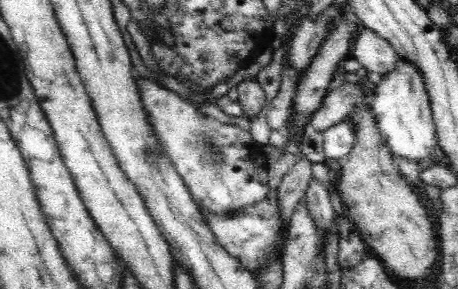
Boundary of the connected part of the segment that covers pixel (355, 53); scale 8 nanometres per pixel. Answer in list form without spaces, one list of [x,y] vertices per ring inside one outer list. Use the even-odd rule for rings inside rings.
[[[362,24],[357,26],[353,39],[354,48],[350,57],[356,59],[366,71],[383,77],[396,68],[398,55],[386,39]]]

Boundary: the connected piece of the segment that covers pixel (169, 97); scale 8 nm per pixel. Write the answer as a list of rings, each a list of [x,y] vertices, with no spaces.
[[[141,76],[134,79],[139,88],[141,103],[147,112],[147,119],[151,122],[155,135],[199,208],[214,214],[234,214],[246,206],[254,206],[254,202],[262,200],[269,193],[263,145],[254,141],[248,131],[238,125],[224,124],[210,116],[198,113],[193,105],[166,87],[161,87],[156,81],[150,81]]]

